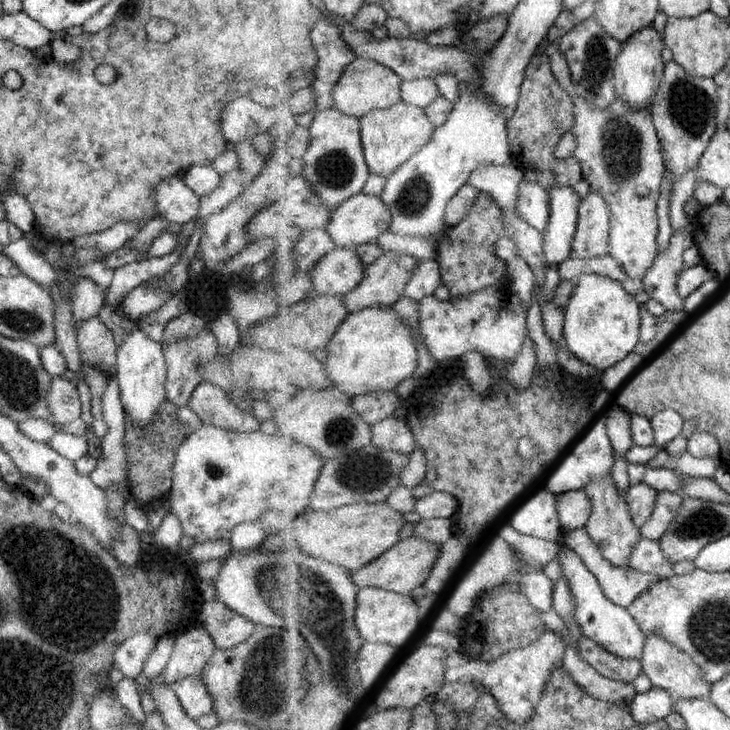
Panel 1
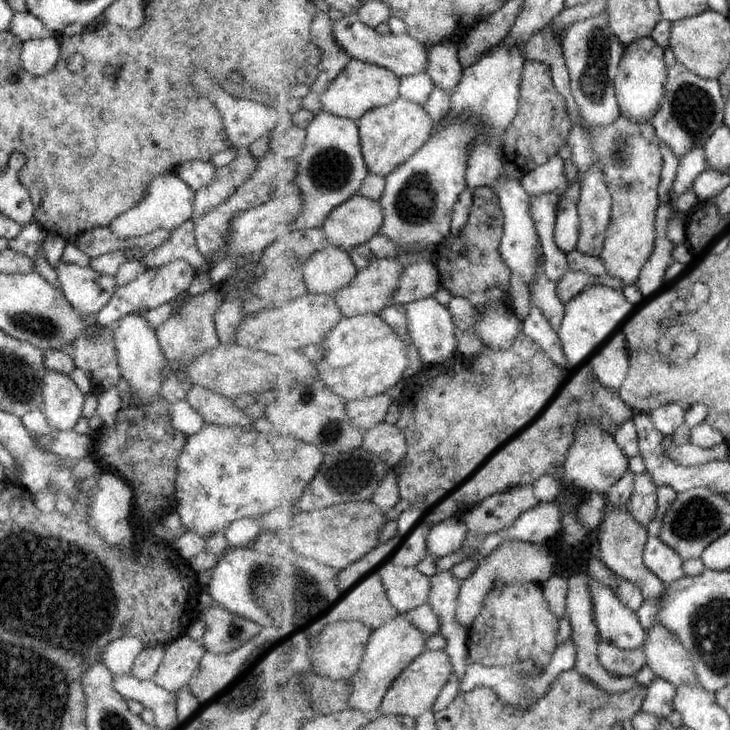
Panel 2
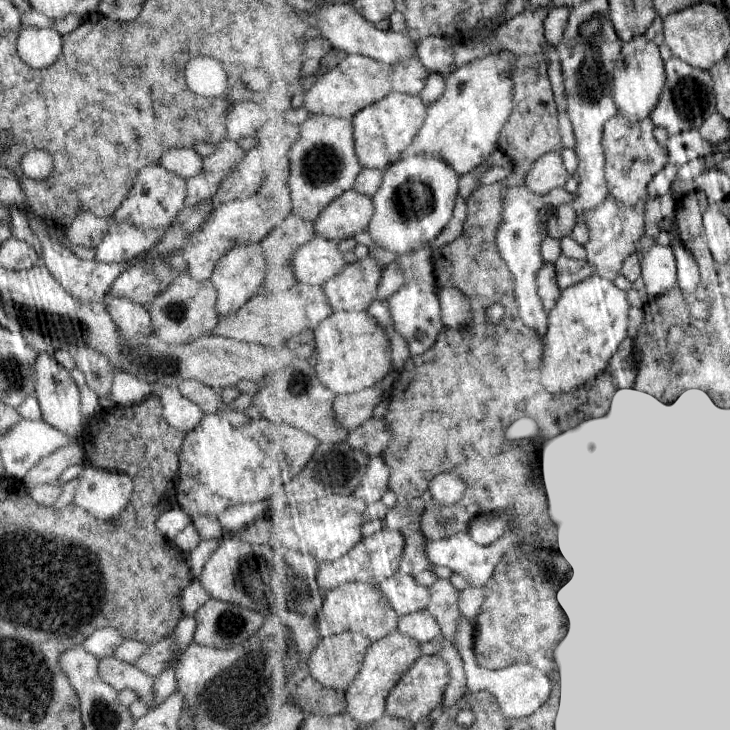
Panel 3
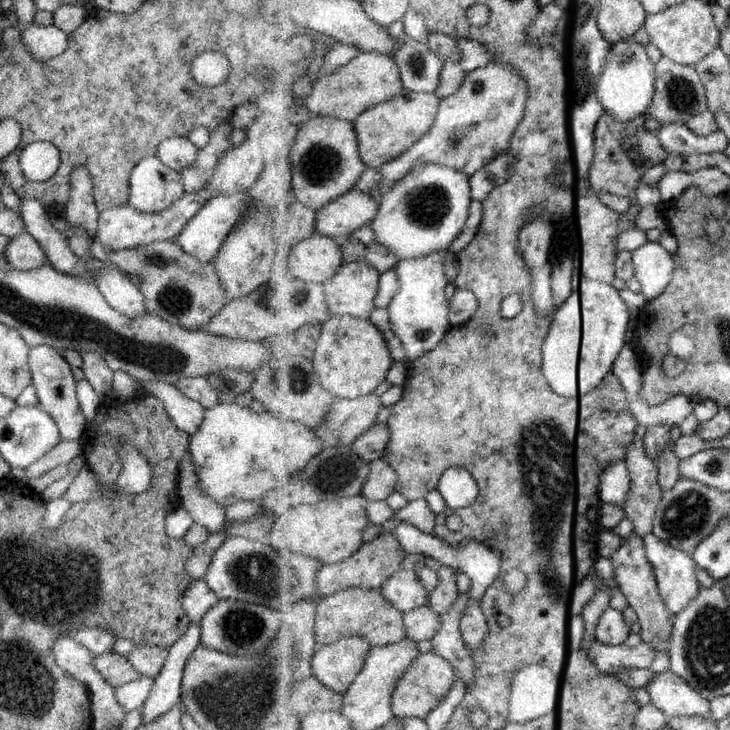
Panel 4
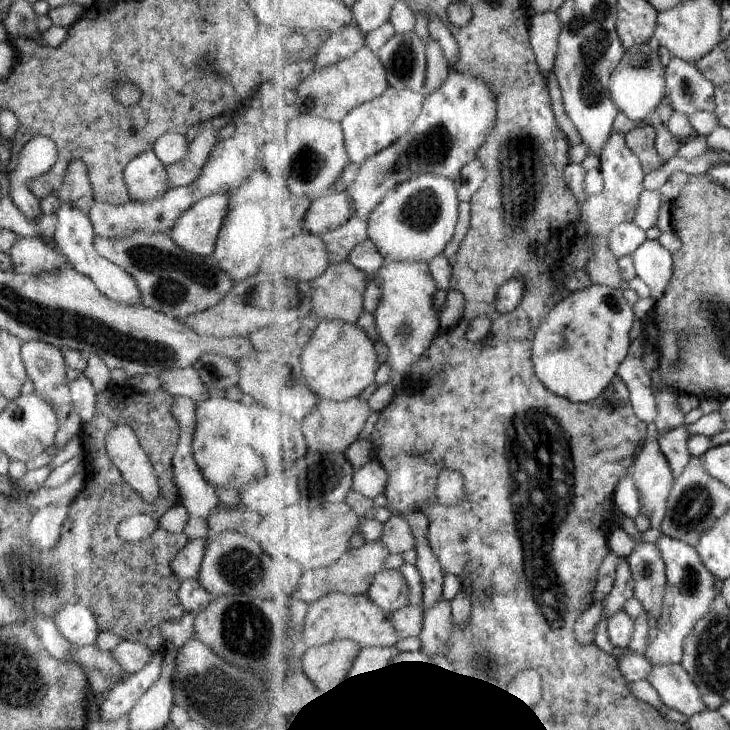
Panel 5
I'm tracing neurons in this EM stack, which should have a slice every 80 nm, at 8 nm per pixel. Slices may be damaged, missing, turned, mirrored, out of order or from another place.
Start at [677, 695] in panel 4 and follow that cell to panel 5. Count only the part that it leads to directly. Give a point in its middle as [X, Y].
[675, 686]

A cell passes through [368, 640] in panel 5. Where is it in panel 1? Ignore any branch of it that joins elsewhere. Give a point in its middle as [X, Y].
[385, 618]

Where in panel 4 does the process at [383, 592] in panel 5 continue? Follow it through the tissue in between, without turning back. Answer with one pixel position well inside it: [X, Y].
[405, 590]

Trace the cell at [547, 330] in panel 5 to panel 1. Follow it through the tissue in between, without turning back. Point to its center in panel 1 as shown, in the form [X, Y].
[604, 323]

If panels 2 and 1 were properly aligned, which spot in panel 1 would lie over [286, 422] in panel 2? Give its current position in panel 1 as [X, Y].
[287, 420]

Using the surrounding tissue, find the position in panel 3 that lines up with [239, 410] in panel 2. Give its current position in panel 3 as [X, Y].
[233, 403]

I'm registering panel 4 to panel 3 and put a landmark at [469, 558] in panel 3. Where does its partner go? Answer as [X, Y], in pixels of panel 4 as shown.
[478, 558]

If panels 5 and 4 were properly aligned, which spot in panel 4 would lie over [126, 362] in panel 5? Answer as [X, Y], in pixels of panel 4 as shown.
[128, 362]

